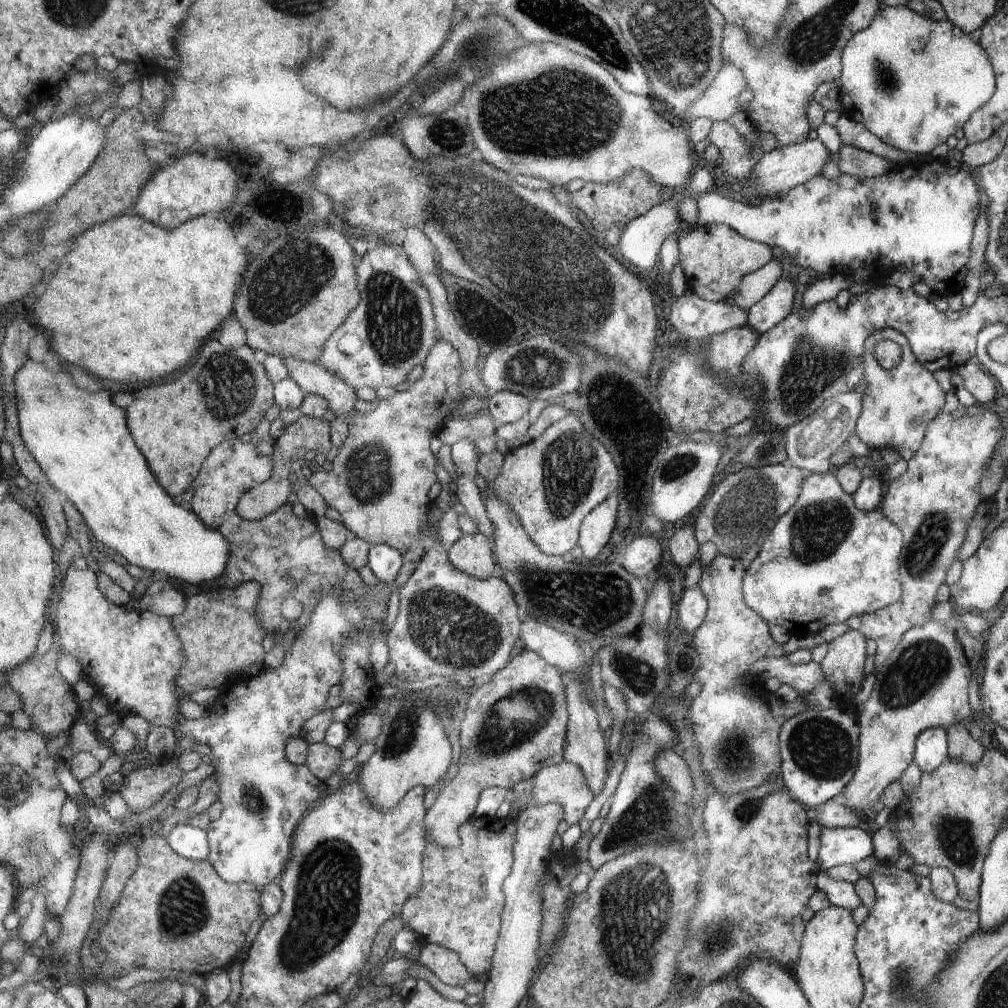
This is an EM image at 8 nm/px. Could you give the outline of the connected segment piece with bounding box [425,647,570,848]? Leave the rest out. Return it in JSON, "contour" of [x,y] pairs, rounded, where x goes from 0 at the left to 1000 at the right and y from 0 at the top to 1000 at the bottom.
{"contour":[[[521,645],[510,651],[503,663],[468,685],[463,712],[456,728],[458,742],[454,767],[438,781],[424,805],[422,833],[438,841],[457,839],[454,823],[472,809],[478,786],[485,781],[507,785],[538,762],[557,758],[565,718],[563,683],[551,660],[534,647]]]}

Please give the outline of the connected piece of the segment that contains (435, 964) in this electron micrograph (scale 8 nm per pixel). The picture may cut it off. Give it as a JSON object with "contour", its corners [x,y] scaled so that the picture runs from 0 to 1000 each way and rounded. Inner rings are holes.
{"contour":[[[420,936],[416,954],[446,978],[459,978],[464,972],[471,971],[453,944],[430,936]]]}

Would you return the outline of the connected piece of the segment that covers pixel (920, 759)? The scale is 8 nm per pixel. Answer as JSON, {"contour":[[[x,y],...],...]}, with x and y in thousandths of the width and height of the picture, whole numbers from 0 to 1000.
{"contour":[[[924,721],[910,730],[905,757],[914,768],[924,768],[939,753],[938,723]]]}

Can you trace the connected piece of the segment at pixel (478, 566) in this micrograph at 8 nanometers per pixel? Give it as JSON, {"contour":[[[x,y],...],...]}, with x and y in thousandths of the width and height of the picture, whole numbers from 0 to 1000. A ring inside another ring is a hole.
{"contour":[[[479,530],[460,531],[444,543],[444,553],[451,563],[475,575],[485,575],[495,569],[494,558],[489,557],[485,536]]]}

